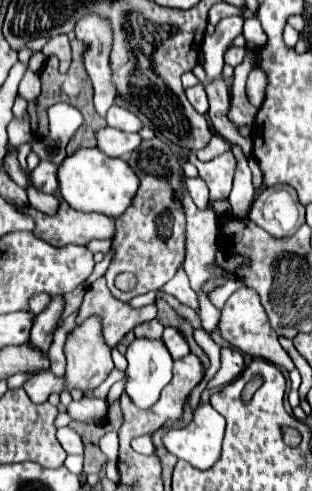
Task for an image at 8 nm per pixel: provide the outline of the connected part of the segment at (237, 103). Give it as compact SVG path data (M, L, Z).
M247 56L237 68L235 68L235 78L233 78L233 90L231 90L231 112L229 118L237 124L237 122L253 122L257 116L257 108L253 104L249 104L249 98L245 94L245 80L247 74L253 68L253 58L255 56Z

